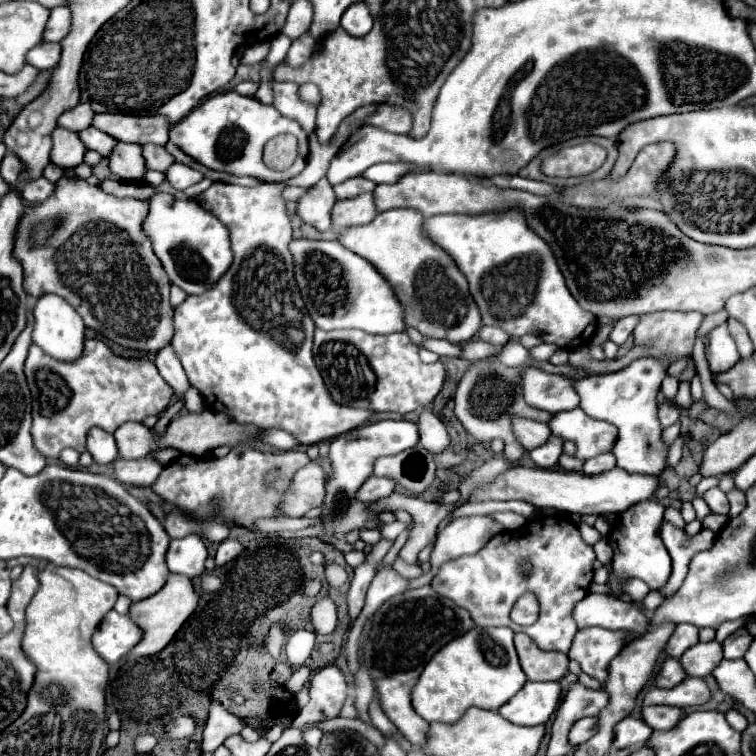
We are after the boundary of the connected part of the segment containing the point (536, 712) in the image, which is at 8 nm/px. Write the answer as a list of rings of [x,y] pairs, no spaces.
[[[525,682],[525,686],[497,712],[513,724],[537,726],[549,720],[559,698],[561,686],[557,682]]]

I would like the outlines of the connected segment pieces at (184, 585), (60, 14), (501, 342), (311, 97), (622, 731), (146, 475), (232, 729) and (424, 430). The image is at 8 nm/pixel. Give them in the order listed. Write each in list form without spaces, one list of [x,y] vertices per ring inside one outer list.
[[[171,574],[167,584],[157,594],[153,594],[145,600],[133,602],[131,610],[129,610],[129,616],[143,630],[143,638],[131,650],[131,656],[141,658],[141,656],[153,656],[153,654],[161,652],[173,640],[173,636],[179,632],[179,628],[185,624],[185,620],[195,612],[197,600],[199,600],[199,596],[195,594],[189,578],[181,576],[181,574]]]
[[[57,6],[51,8],[47,26],[45,26],[45,34],[43,40],[45,42],[59,42],[71,28],[71,16],[69,16],[69,8],[65,6]]]
[[[483,326],[483,340],[489,340],[493,346],[505,346],[507,334],[493,326]]]
[[[303,84],[299,88],[299,96],[311,104],[319,104],[319,88],[311,86],[311,84]]]
[[[627,716],[625,720],[615,724],[615,738],[613,748],[629,748],[629,746],[643,746],[645,740],[651,736],[651,728],[637,716]]]
[[[153,458],[115,462],[115,478],[127,486],[151,486],[161,470],[163,466]]]
[[[211,702],[209,706],[209,718],[203,730],[201,750],[203,752],[215,752],[223,740],[231,734],[239,734],[243,730],[243,720],[229,714],[219,702]]]
[[[423,412],[419,418],[419,440],[425,450],[431,454],[441,454],[449,448],[451,438],[445,424],[431,412]]]

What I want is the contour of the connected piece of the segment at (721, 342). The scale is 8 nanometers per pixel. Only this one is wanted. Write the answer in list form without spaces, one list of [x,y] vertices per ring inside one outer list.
[[[721,324],[709,332],[705,340],[705,358],[709,362],[709,368],[717,374],[731,370],[739,362],[741,356],[735,348],[733,338],[729,336],[727,324]]]

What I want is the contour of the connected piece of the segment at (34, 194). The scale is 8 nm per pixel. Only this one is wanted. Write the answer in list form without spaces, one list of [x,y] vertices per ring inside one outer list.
[[[39,178],[39,180],[35,180],[35,182],[29,182],[29,184],[25,184],[23,188],[21,188],[21,192],[23,192],[23,198],[31,204],[41,204],[43,200],[47,200],[51,194],[53,194],[53,190],[55,190],[55,184],[53,182],[49,182],[47,178]]]

